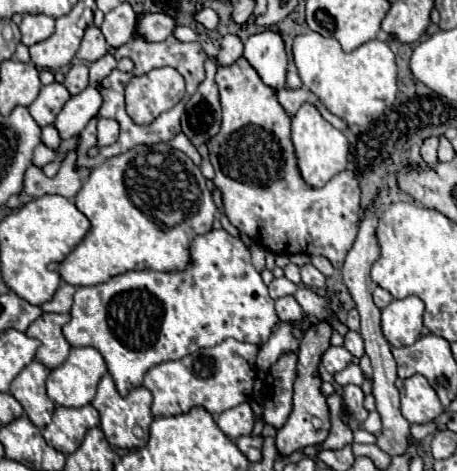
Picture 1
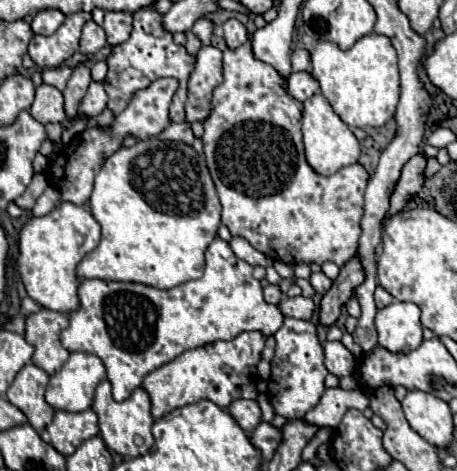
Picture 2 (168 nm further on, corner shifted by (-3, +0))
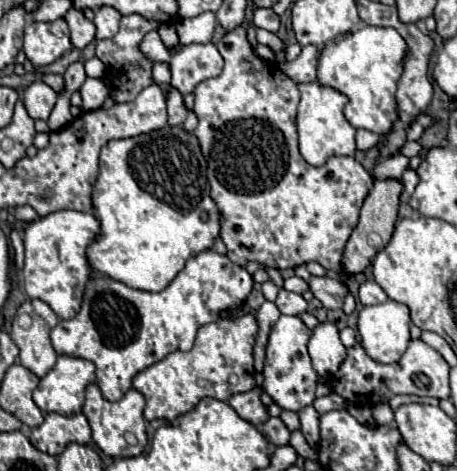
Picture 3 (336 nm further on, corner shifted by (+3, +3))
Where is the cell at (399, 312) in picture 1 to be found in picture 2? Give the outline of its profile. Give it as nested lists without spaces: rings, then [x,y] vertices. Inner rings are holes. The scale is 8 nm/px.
[[[394,301],[376,313],[378,343],[392,353],[412,351],[422,343],[420,307],[416,303]]]

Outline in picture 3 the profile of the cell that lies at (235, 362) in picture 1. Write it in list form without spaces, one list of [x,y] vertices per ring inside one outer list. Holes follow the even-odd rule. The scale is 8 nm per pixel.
[[[244,314],[238,318],[222,318],[216,322],[210,322],[202,326],[196,334],[196,342],[192,350],[188,352],[172,352],[164,360],[148,366],[140,374],[134,376],[132,386],[146,398],[144,418],[146,420],[174,420],[186,412],[190,412],[200,398],[216,398],[216,400],[228,400],[234,394],[248,392],[254,388],[254,360],[252,360],[252,346],[258,332],[258,324],[254,314]]]

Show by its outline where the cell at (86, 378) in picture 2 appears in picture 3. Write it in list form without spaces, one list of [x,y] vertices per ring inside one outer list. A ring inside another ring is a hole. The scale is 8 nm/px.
[[[58,356],[54,368],[40,380],[34,402],[48,414],[56,412],[62,416],[78,414],[84,406],[84,390],[96,380],[94,364],[74,356]]]

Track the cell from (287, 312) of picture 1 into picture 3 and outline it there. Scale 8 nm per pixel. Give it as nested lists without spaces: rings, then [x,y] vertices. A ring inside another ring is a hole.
[[[280,290],[278,292],[278,298],[274,300],[274,304],[278,306],[278,310],[282,314],[292,314],[292,316],[300,316],[302,312],[306,312],[308,304],[306,300],[300,296],[300,294],[294,294],[294,292],[288,292],[288,290]]]

